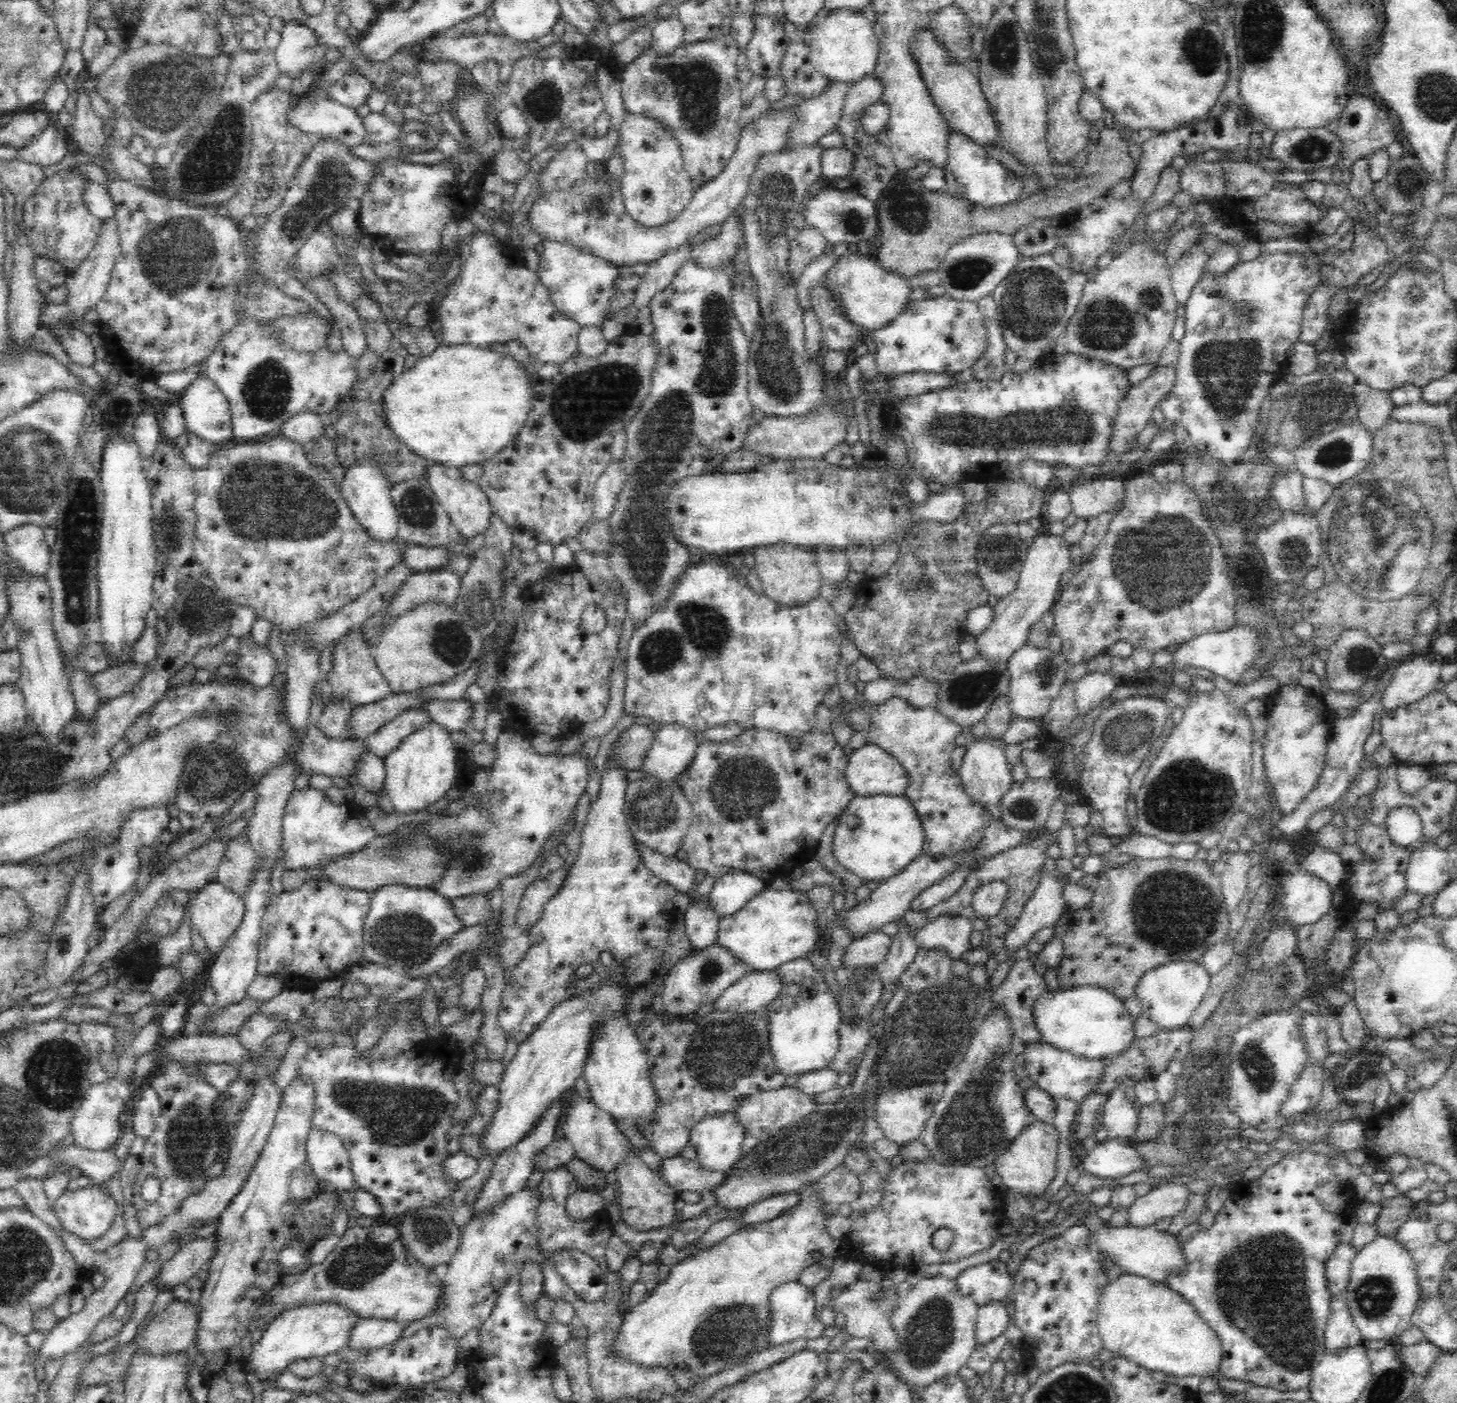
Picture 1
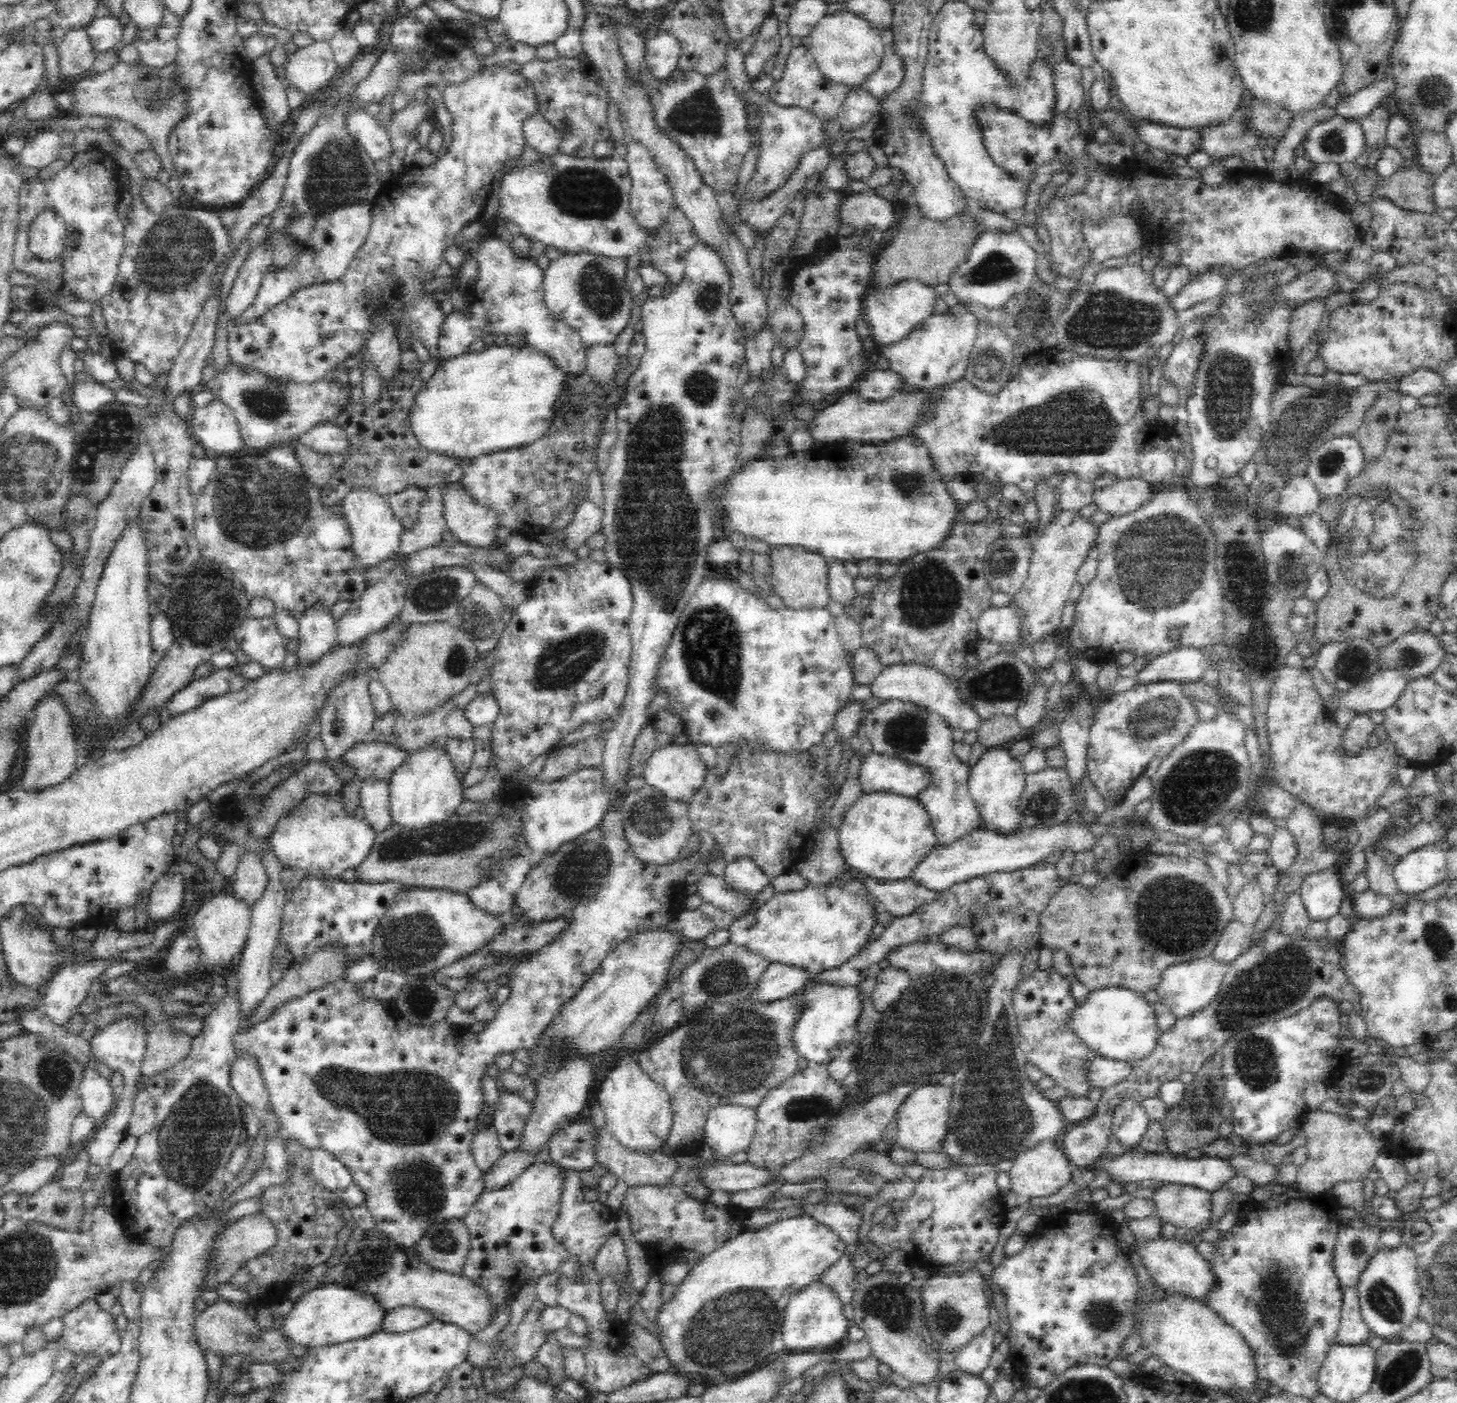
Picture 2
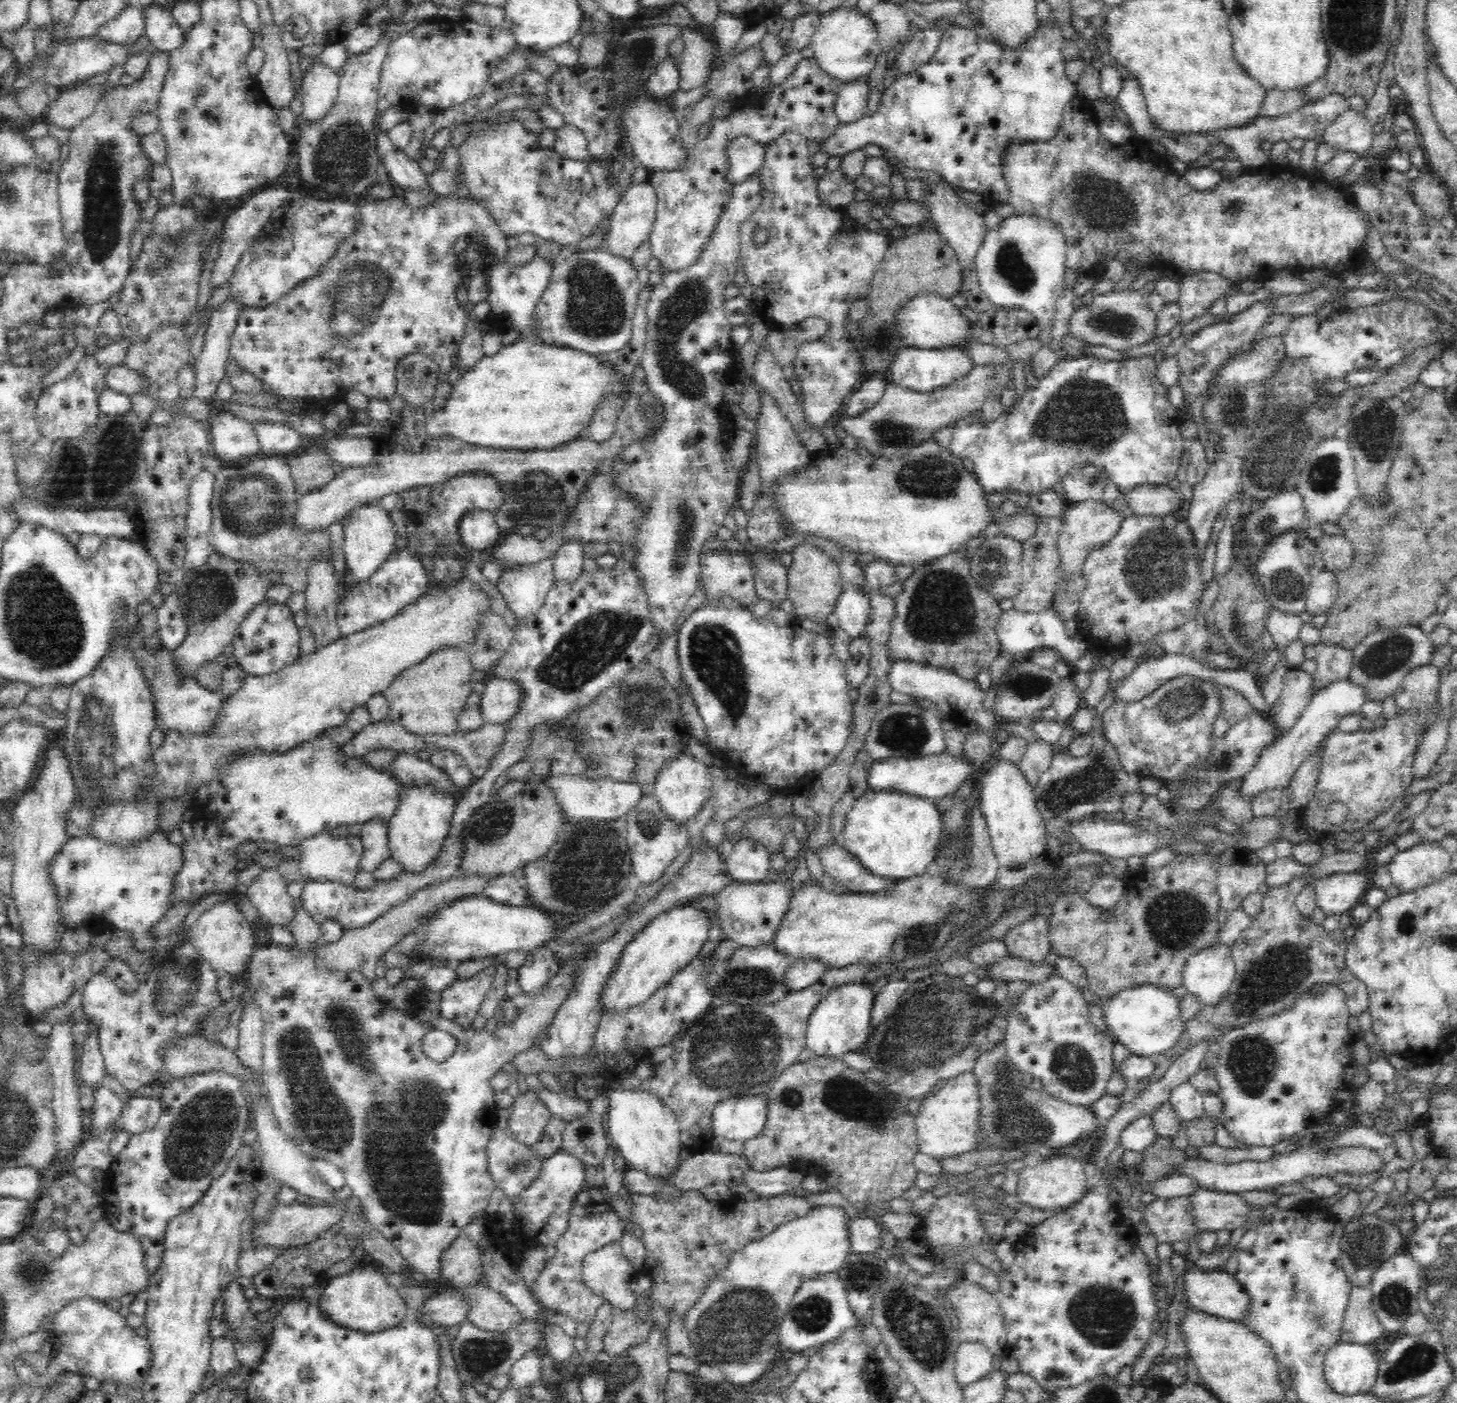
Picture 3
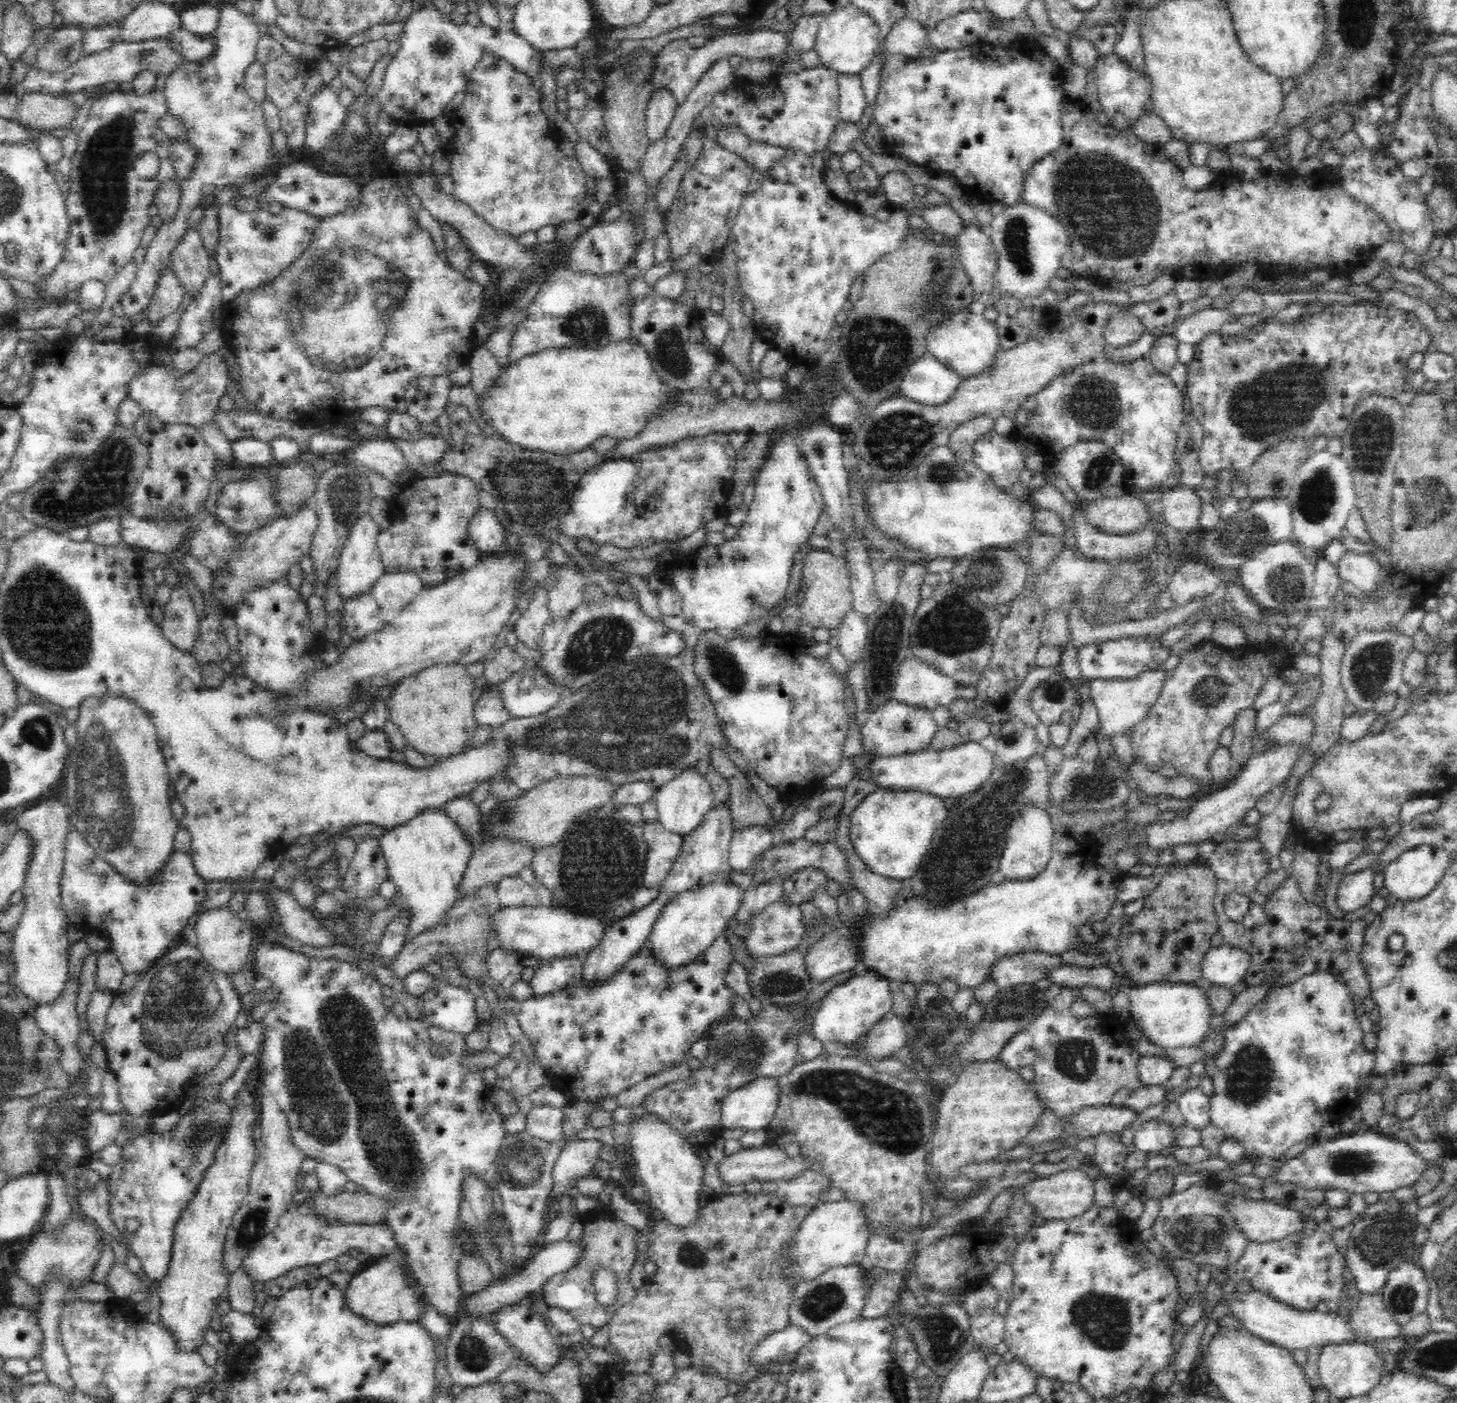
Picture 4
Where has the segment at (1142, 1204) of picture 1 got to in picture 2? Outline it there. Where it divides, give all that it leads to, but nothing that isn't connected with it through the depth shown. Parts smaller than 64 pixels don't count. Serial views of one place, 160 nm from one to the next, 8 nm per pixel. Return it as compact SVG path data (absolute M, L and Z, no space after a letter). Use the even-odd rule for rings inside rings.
M1163 1182L1153 1190L1150 1215L1175 1226L1192 1226L1208 1216L1211 1190L1180 1182Z

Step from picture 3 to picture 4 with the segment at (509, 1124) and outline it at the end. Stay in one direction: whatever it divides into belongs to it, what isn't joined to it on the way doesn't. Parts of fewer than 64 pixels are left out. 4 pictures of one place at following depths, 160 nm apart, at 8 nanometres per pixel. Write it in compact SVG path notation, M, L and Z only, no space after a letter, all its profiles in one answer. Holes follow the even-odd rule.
M543 1103L541 1106L530 1106L526 1112L524 1130L532 1136L546 1142L560 1140L561 1108Z

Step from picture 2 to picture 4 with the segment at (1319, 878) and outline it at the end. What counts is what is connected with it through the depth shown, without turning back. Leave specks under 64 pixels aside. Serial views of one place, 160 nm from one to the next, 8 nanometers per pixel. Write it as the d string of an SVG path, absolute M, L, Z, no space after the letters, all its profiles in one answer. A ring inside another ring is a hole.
M1368 867L1343 874L1336 890L1336 908L1344 912L1356 911L1369 903L1376 894L1373 878L1375 871L1374 868Z

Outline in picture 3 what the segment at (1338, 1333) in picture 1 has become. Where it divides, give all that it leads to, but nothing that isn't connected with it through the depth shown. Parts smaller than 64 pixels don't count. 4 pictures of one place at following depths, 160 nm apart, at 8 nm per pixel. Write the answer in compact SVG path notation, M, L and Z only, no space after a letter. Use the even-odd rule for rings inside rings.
M1351 1285L1349 1303L1345 1310L1339 1334L1340 1343L1371 1344L1383 1330L1370 1309L1370 1291L1366 1287Z

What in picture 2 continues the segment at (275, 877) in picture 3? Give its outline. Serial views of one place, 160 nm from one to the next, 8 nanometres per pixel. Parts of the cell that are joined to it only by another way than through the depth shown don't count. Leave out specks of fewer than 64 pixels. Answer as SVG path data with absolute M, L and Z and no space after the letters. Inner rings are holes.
M241 850L234 874L226 877L226 890L251 906L256 898L262 895L266 880L267 877L258 855Z

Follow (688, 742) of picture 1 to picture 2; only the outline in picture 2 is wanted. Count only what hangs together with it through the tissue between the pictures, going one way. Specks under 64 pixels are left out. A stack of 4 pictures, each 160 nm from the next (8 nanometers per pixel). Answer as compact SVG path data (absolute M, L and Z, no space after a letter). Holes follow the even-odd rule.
M668 740L660 748L650 752L643 768L643 777L645 782L663 790L668 796L674 798L687 798L700 786L706 765L700 759L694 744L678 744L673 740Z

